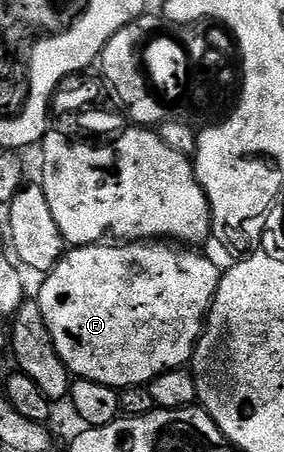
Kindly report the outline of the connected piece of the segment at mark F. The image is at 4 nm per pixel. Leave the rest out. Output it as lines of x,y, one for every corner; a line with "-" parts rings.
157,240
141,243
99,243
97,245
80,245
71,248
62,254
58,265
51,273
45,274
42,286
38,289
36,300
40,311
44,315
44,323
52,335
52,343
60,355
60,359
66,364
75,378
84,381
95,381
111,385
119,391
130,386
149,386
162,373
173,369
180,369
191,364
194,349
202,337
202,327
206,323
206,316
210,314
210,305
218,290
220,269
217,269
202,251
195,251
190,247
179,247
174,243
159,243

